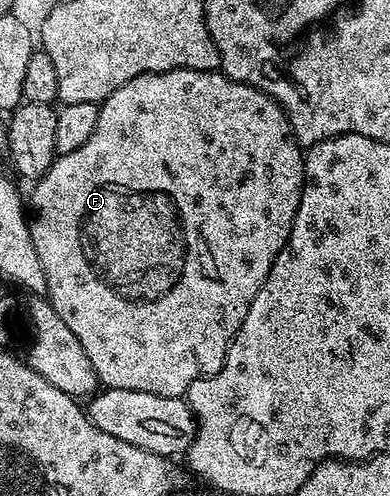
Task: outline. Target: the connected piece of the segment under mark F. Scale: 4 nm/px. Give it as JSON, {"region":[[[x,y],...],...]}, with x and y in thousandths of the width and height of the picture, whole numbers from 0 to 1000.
{"region":[[[451,137],[356,149],[336,157],[336,165],[315,165],[295,190],[259,204],[244,270],[233,270],[203,302],[146,315],[105,361],[82,373],[85,389],[69,395],[79,488],[90,488],[90,512],[100,512],[100,528],[110,528],[123,609],[141,633],[172,649],[182,673],[203,681],[213,706],[223,706],[223,722],[233,722],[233,738],[244,738],[251,768],[269,782],[472,800],[490,770],[554,754],[572,738],[582,706],[613,657],[623,657],[623,641],[633,641],[633,625],[644,625],[644,609],[654,609],[654,593],[664,593],[715,504],[726,504],[741,486],[782,365],[777,298],[751,276],[741,240],[721,212],[685,188],[595,161],[564,141],[513,145]]]}

